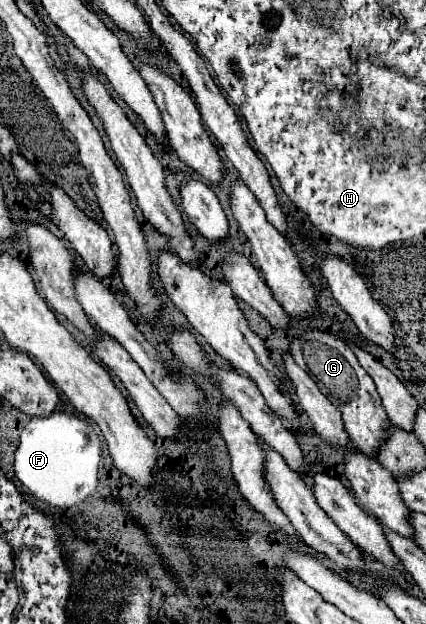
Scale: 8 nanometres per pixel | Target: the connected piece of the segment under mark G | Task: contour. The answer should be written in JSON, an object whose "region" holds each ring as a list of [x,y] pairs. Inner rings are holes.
{"region":[[[306,329],[300,337],[290,341],[288,349],[294,361],[320,385],[322,393],[334,403],[334,407],[340,409],[350,441],[360,447],[360,451],[368,451],[368,455],[374,457],[378,445],[384,439],[384,427],[388,425],[388,419],[374,381],[360,367],[352,349],[336,335],[320,329]]]}

